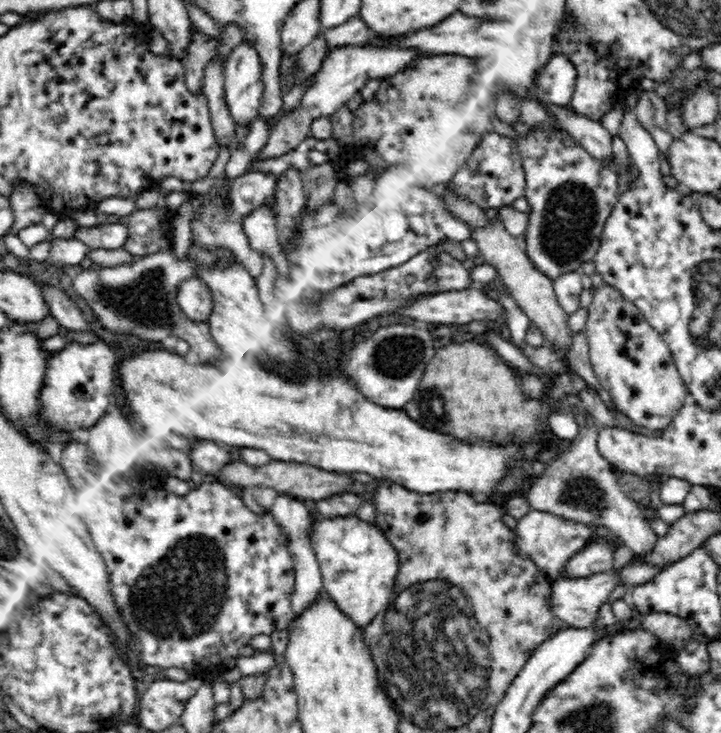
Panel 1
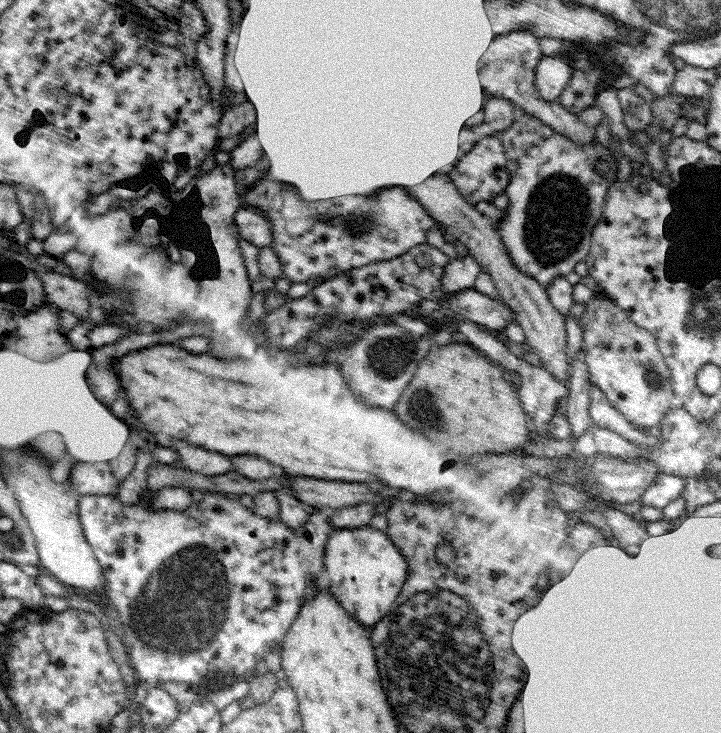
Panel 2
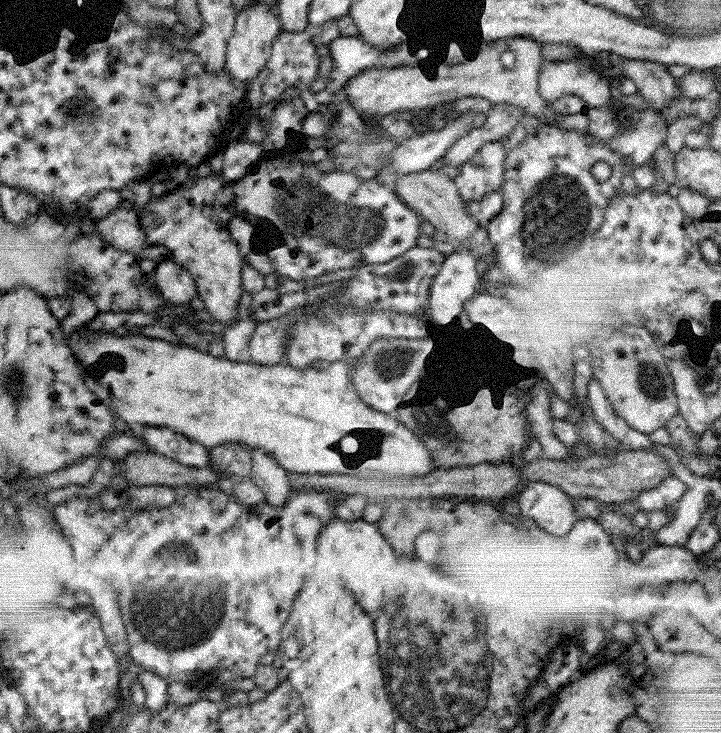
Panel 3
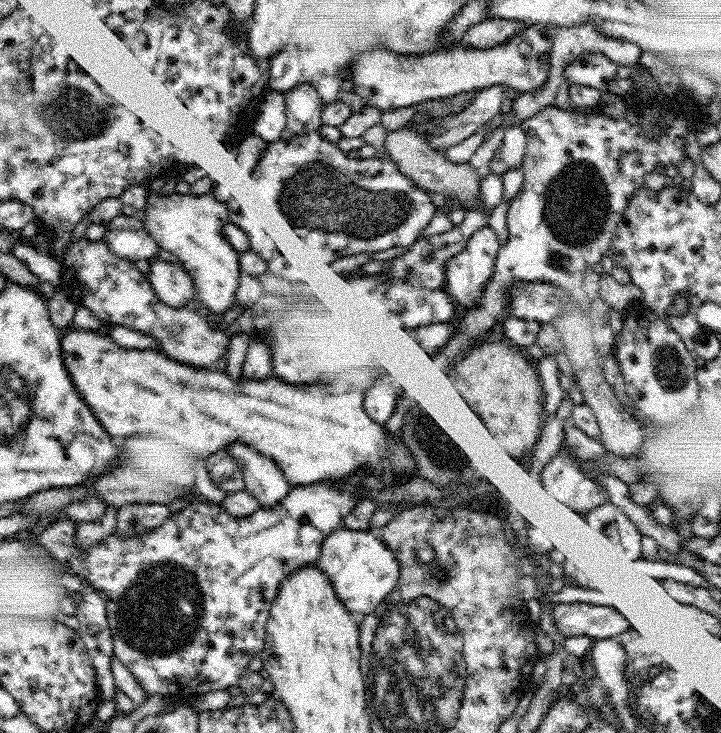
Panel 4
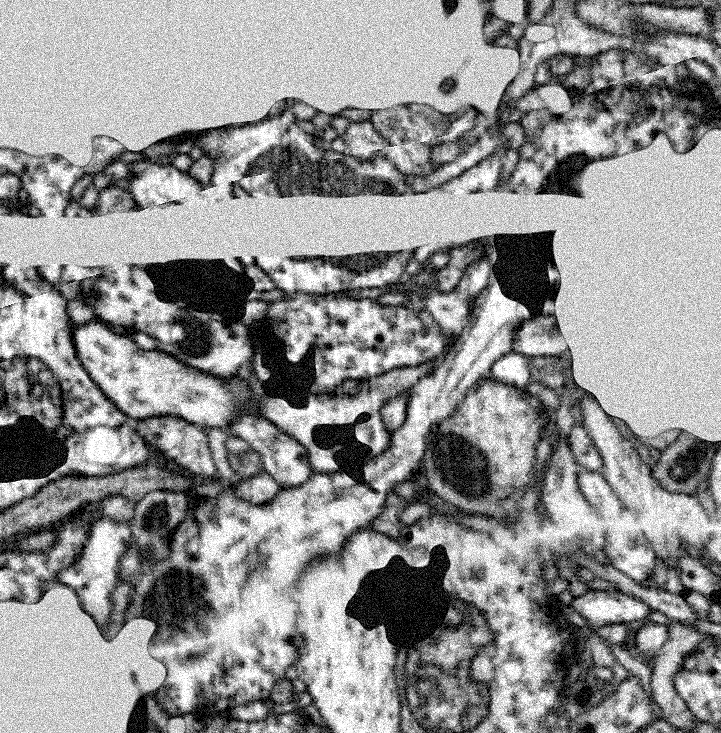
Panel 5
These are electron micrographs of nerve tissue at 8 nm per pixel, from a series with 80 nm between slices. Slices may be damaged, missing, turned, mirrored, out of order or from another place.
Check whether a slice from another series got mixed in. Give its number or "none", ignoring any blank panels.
none

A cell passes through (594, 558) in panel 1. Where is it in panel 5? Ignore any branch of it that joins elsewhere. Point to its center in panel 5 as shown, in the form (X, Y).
(626, 549)

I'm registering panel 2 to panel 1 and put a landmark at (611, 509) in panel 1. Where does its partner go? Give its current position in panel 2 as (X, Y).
(598, 509)

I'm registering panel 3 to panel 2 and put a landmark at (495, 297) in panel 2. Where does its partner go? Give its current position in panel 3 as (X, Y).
(495, 302)

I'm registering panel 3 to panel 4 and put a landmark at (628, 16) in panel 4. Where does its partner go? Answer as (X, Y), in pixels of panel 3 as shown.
(613, 22)

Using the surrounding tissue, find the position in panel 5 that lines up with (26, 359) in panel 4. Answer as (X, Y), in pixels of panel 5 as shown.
(47, 360)

